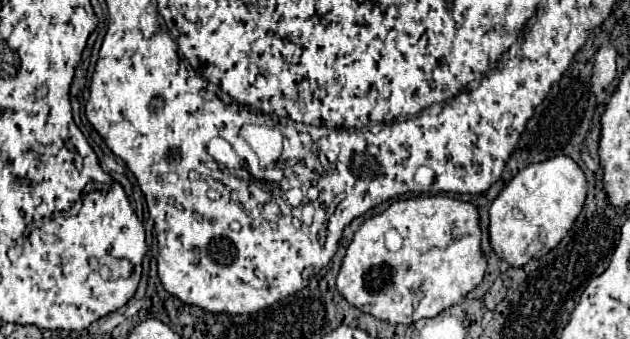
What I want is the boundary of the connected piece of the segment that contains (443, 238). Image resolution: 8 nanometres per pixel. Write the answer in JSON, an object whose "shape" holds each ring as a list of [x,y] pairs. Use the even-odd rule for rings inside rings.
{"shape":[[[420,195],[392,203],[380,215],[374,215],[362,223],[354,233],[352,243],[346,249],[336,285],[338,291],[360,311],[374,315],[388,323],[414,323],[424,317],[436,317],[446,307],[462,301],[476,285],[482,283],[486,273],[486,257],[482,253],[480,215],[472,203],[452,199],[448,195]],[[386,229],[398,229],[404,237],[404,247],[396,253],[384,247]]]}

